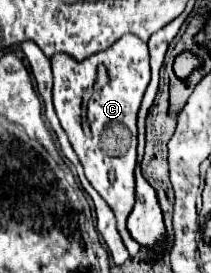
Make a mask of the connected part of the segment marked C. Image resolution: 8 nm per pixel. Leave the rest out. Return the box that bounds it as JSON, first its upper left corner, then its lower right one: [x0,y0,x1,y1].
[51,34,151,256]

